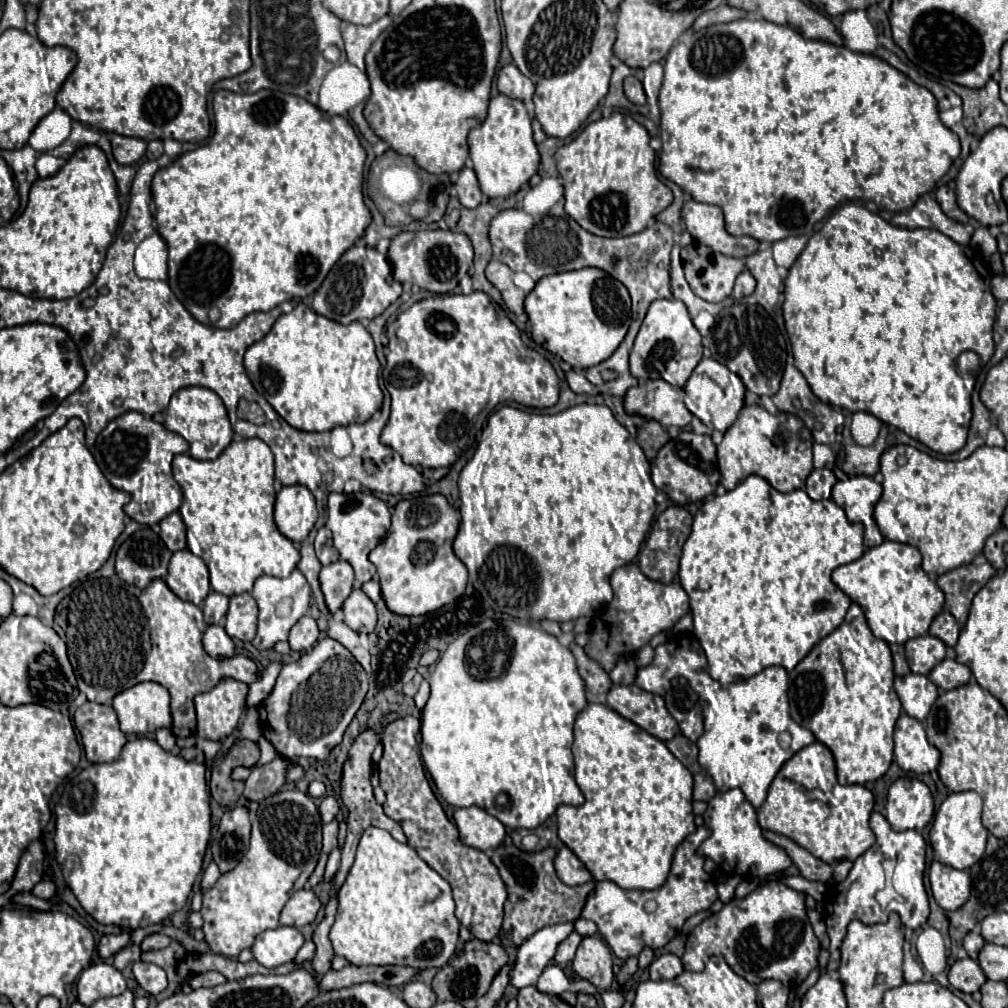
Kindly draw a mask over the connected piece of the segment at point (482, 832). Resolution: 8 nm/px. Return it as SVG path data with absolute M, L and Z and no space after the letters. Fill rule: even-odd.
M478 806L470 808L456 808L454 810L454 824L460 832L460 840L466 846L476 850L490 850L502 844L506 830L500 820L492 818L486 810Z

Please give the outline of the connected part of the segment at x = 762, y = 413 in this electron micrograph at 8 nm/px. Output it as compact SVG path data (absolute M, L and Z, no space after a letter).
M744 406L738 414L738 420L726 430L724 440L717 445L717 464L722 474L722 486L726 490L732 490L736 484L740 484L744 478L756 474L768 480L778 492L792 492L796 488L802 488L808 474L812 472L812 432L804 426L804 422L796 414L780 412L770 414L762 406Z

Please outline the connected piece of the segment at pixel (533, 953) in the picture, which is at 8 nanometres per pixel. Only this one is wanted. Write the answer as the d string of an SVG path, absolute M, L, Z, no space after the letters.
M554 924L538 930L532 938L524 940L516 954L516 966L512 970L512 986L534 986L546 964L554 958L558 944L574 930L572 924Z

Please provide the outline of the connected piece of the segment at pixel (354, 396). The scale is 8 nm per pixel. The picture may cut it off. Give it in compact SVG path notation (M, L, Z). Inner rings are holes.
M296 304L290 314L282 314L272 330L246 350L244 368L258 394L262 394L290 426L306 432L326 432L334 426L362 424L382 406L384 398L378 386L380 362L370 332L360 322L344 326L328 320L304 304Z

